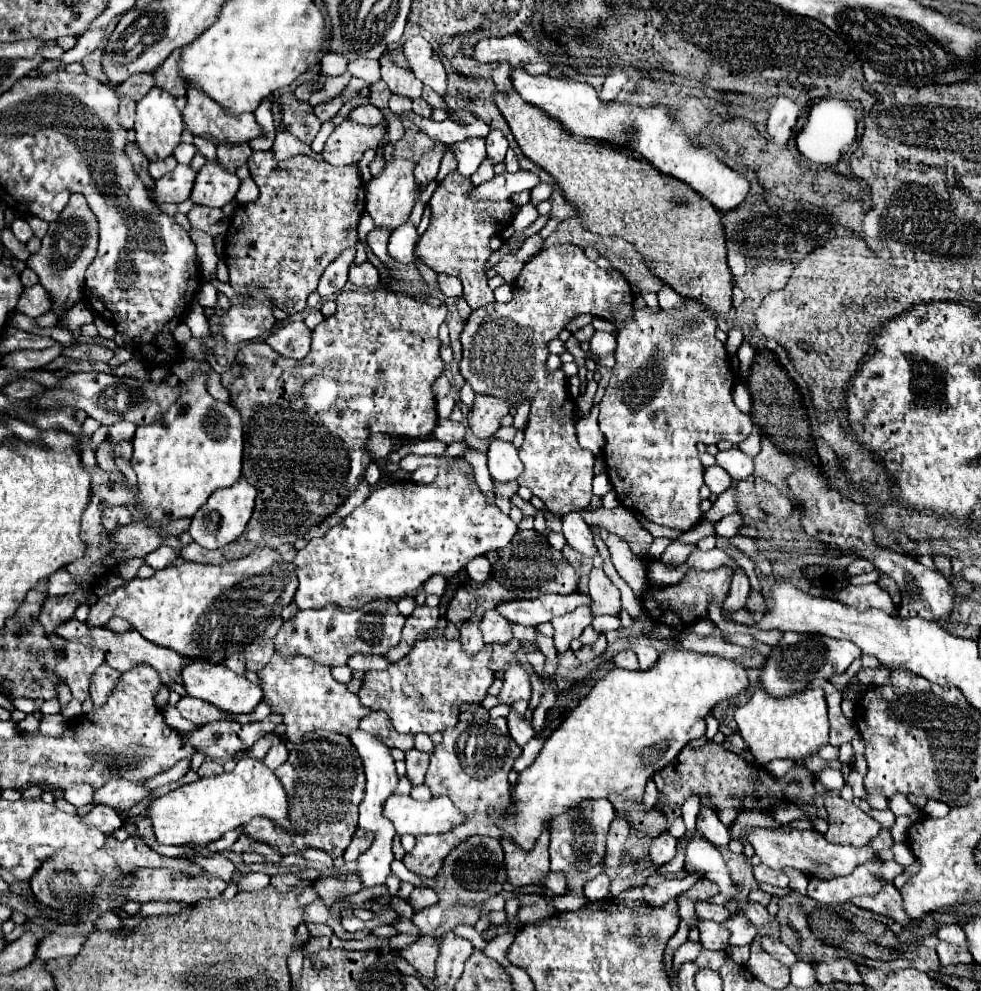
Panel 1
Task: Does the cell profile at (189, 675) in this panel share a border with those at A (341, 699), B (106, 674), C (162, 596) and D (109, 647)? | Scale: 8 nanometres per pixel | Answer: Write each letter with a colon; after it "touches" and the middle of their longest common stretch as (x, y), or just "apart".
A: touches (262, 691)
B: apart
C: touches (205, 660)
D: touches (181, 672)

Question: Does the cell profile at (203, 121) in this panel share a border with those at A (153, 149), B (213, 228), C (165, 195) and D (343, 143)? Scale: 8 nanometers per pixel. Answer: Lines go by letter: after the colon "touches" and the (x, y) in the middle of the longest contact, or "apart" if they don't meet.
A: touches (183, 120)
B: apart
C: apart
D: apart

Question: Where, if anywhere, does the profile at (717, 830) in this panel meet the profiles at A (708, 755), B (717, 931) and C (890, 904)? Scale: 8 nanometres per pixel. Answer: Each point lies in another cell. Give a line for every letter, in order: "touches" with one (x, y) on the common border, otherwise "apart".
A: touches (710, 808)
B: apart
C: apart

